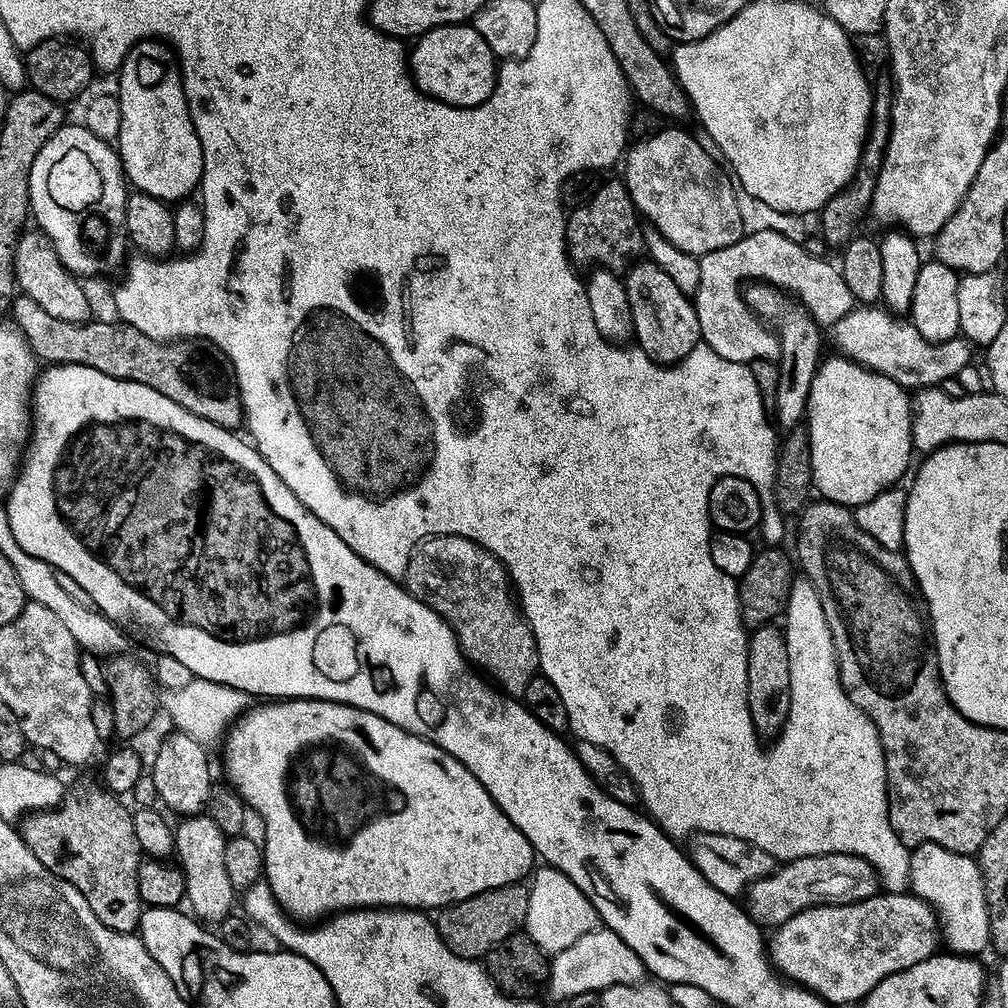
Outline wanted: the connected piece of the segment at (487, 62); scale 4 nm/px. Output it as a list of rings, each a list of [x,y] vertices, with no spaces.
[[[468,22],[447,24],[430,30],[410,48],[410,71],[417,88],[443,104],[455,108],[473,108],[486,102],[497,91],[498,58],[486,46],[486,38]]]

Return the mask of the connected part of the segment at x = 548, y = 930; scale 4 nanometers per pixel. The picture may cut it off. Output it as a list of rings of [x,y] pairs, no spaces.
[[[543,865],[533,871],[532,879],[533,878],[534,882],[530,884],[529,887],[527,922],[524,930],[531,940],[546,954],[561,952],[566,947],[573,945],[582,934],[586,934],[597,927],[598,917],[596,908],[589,902],[586,896],[570,882],[568,876],[562,874],[562,872],[556,868]]]

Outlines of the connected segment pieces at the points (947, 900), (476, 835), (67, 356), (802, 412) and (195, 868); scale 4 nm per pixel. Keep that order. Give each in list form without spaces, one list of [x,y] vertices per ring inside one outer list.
[[[919,844],[910,852],[911,891],[932,907],[940,926],[943,943],[948,944],[947,951],[958,956],[979,957],[980,951],[989,947],[992,938],[992,919],[988,913],[988,903],[984,893],[984,875],[980,872],[979,863],[972,856],[963,856],[946,850],[937,844]]]
[[[280,698],[275,702],[260,702],[257,704],[260,704],[257,708],[249,707],[229,727],[226,735],[223,737],[224,772],[228,775],[229,781],[227,780],[227,783],[244,799],[245,805],[255,815],[256,812],[260,815],[260,820],[264,823],[264,836],[262,835],[262,847],[264,849],[263,879],[270,886],[274,899],[288,913],[289,917],[295,918],[300,922],[316,922],[337,912],[347,912],[349,908],[410,908],[413,910],[432,910],[428,908],[433,908],[433,910],[439,910],[445,904],[453,904],[459,900],[465,900],[479,892],[523,881],[525,879],[523,876],[526,875],[527,877],[533,871],[534,863],[532,864],[532,860],[534,861],[534,853],[528,839],[516,829],[514,822],[510,822],[510,818],[506,818],[506,814],[502,814],[502,810],[496,805],[494,798],[490,798],[490,794],[486,794],[482,782],[478,782],[478,778],[474,778],[474,774],[470,774],[470,770],[466,770],[466,766],[462,766],[462,762],[458,762],[453,756],[443,752],[437,744],[432,744],[429,740],[423,740],[421,736],[416,736],[412,732],[407,732],[390,722],[386,722],[386,718],[382,718],[378,714],[370,714],[366,710],[358,710],[349,704],[339,704],[338,702],[330,702],[329,700],[302,700],[299,698]]]
[[[23,294],[11,301],[11,310],[11,323],[24,333],[37,361],[45,365],[81,364],[102,370],[102,374],[110,374],[110,378],[150,386],[150,390],[166,394],[170,402],[178,402],[178,406],[190,410],[190,414],[198,414],[198,418],[206,418],[229,430],[239,429],[239,424],[241,427],[245,419],[240,390],[226,371],[226,357],[209,340],[185,338],[161,342],[148,338],[142,334],[142,330],[123,322],[103,324],[93,319],[89,323],[75,324],[54,318],[32,298]]]
[[[748,282],[743,285],[742,295],[748,309],[764,321],[777,338],[780,339],[780,354],[776,369],[778,370],[778,390],[774,390],[774,420],[781,429],[791,430],[805,419],[808,410],[810,386],[814,382],[814,374],[822,363],[820,356],[821,325],[805,311],[799,301],[763,282]]]
[[[193,814],[179,822],[181,824],[177,823],[174,828],[176,833],[174,856],[178,861],[178,867],[184,872],[186,904],[193,908],[191,911],[195,919],[201,922],[222,921],[233,911],[232,896],[234,897],[222,854],[226,838],[222,830],[218,830],[218,826],[206,814]]]

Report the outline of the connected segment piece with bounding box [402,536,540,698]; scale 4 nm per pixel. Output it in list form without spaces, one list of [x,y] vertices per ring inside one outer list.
[[[428,536],[412,547],[408,565],[404,568],[402,583],[411,596],[434,609],[455,630],[456,640],[460,643],[465,657],[485,677],[495,681],[507,695],[513,698],[523,697],[526,682],[530,682],[530,678],[538,674],[540,659],[534,634],[524,618],[524,613],[520,611],[520,605],[514,595],[514,585],[508,579],[508,571],[494,553],[461,536]]]

